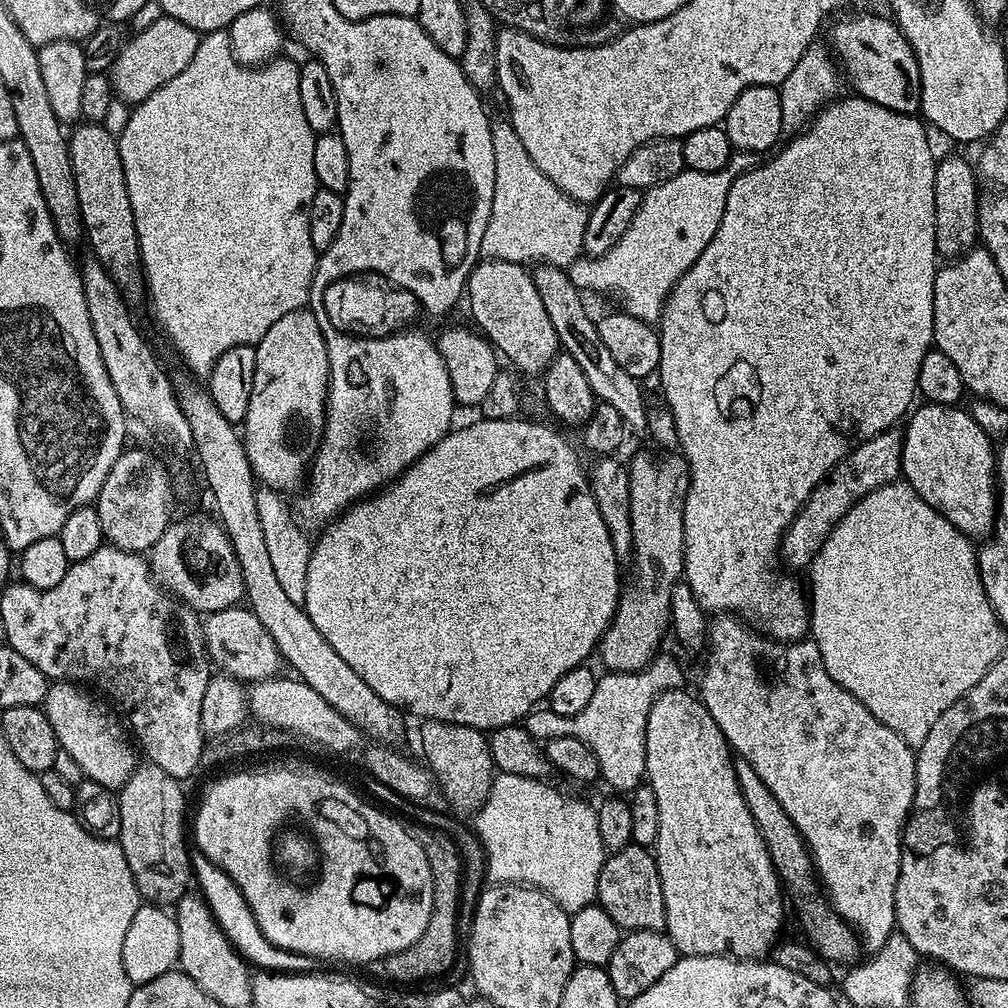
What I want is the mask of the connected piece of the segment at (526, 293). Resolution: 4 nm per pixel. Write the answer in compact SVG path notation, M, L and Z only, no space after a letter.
M481 259L468 276L466 304L467 300L476 319L475 327L503 359L505 356L513 364L511 367L517 373L539 377L561 351L560 339L542 306L538 286L534 286L532 273L525 265Z

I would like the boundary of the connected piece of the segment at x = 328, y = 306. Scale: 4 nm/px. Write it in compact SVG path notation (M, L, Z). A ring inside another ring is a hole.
M357 274L345 276L324 291L324 310L328 323L349 334L371 334L379 338L401 331L418 313L414 294L399 288L384 276Z

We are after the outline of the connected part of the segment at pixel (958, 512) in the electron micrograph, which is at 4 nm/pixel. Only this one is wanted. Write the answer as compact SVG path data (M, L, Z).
M924 402L921 405L920 409L917 407L907 417L908 428L903 429L903 479L925 502L934 506L934 510L943 514L955 528L962 530L962 534L966 534L969 538L987 537L996 522L998 503L998 485L994 479L997 449L994 447L994 442L984 433L982 426L974 422L971 411L964 409L963 412L963 407L946 404Z

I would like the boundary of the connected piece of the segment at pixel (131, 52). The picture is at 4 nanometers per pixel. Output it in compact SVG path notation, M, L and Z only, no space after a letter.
M161 15L161 18L146 30L135 33L116 56L110 69L113 93L127 104L144 101L154 90L165 85L190 64L199 45L200 34L192 27Z

